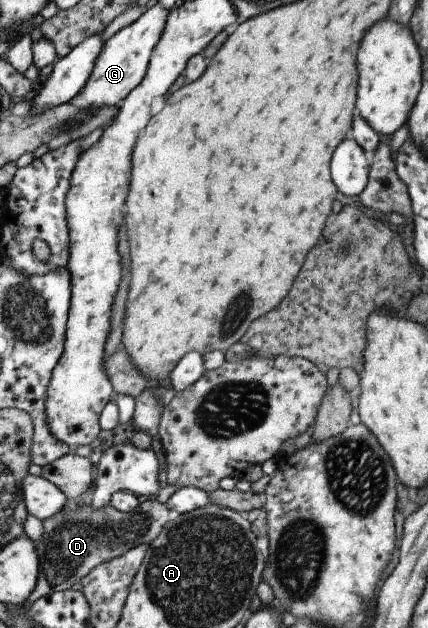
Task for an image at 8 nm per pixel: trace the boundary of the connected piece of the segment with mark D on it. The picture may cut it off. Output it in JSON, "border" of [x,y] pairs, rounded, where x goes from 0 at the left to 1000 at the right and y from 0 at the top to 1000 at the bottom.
{"border":[[[348,793],[299,815],[273,814],[257,801],[229,809],[161,801],[133,818],[98,826],[93,858],[75,861],[89,884],[89,914],[63,963],[86,951],[161,939],[171,928],[187,928],[187,922],[234,896],[287,884],[325,866],[348,866],[397,822],[402,818],[386,803]]]}

